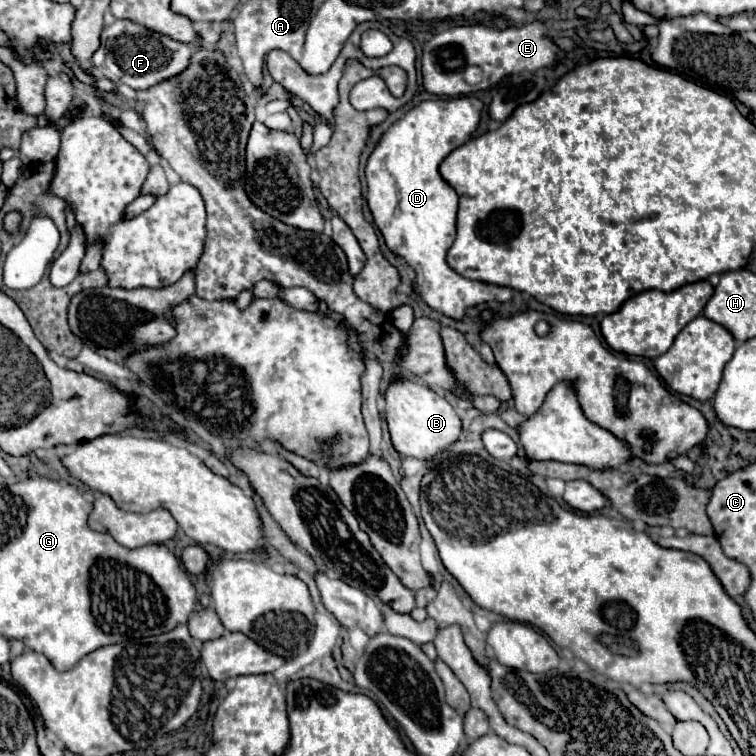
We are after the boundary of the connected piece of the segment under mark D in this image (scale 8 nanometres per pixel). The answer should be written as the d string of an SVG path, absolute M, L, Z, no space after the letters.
M475 96L427 100L413 106L381 138L365 168L369 186L367 204L387 248L415 270L415 292L427 302L427 306L457 322L465 320L469 308L487 304L489 300L511 300L509 288L467 280L453 272L445 262L445 254L453 244L455 234L457 194L441 178L439 164L477 128L481 108L483 102Z

